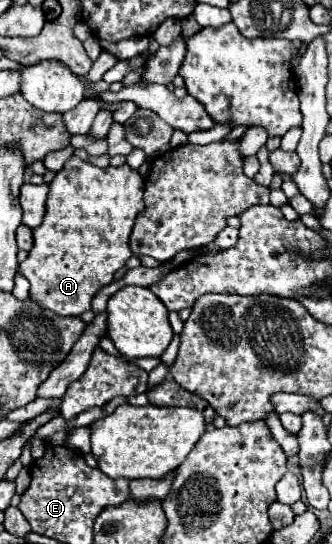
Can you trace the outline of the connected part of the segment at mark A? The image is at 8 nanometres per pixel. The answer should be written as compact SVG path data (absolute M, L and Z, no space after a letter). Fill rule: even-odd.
M71 157L49 185L43 223L33 229L33 247L27 259L19 263L17 273L31 283L29 299L61 317L79 317L81 313L89 311L91 299L97 295L97 291L109 285L115 271L121 269L133 255L129 249L129 235L141 209L143 177L129 169L129 165L99 169L87 161L81 161L79 157Z

